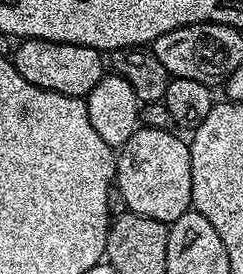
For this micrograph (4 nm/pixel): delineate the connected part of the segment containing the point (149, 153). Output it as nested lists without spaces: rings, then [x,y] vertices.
[[[138,127],[133,137],[116,153],[117,174],[115,177],[116,191],[121,191],[121,200],[128,211],[143,218],[157,219],[165,225],[174,224],[183,213],[190,211],[191,198],[191,154],[189,145],[176,136],[176,131],[155,130],[154,128]]]

